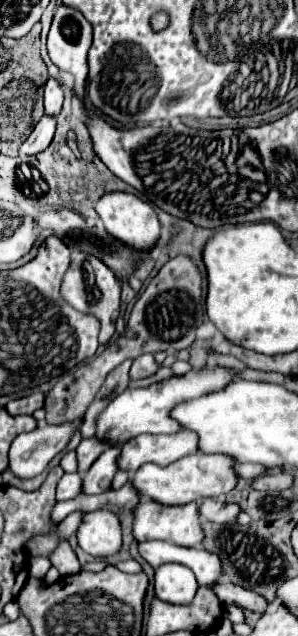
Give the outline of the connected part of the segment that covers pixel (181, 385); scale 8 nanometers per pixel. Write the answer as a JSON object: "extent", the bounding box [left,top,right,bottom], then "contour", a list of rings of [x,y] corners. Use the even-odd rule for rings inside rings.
{"extent":[96,364,234,442],"contour":[[[208,364],[206,368],[202,368],[200,372],[192,370],[186,376],[180,378],[170,378],[158,384],[152,384],[148,388],[126,388],[122,394],[118,394],[96,418],[96,436],[102,438],[108,430],[116,428],[120,430],[120,442],[126,442],[138,434],[174,434],[178,430],[182,430],[182,426],[170,418],[170,410],[174,408],[174,404],[204,396],[208,392],[220,390],[226,384],[230,384],[234,380],[234,374],[222,366],[216,364]]]}

